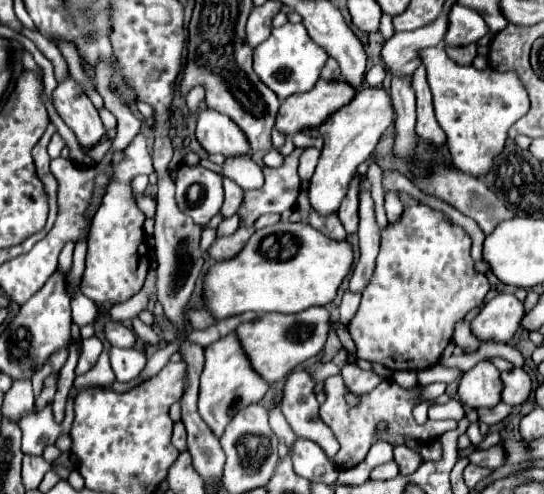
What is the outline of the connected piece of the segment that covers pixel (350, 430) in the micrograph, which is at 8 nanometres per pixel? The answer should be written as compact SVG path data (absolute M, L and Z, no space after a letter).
M331 376L325 380L323 384L323 392L327 396L327 400L321 404L321 420L333 430L337 442L341 444L339 452L335 454L335 466L337 468L353 468L357 466L369 452L371 444L377 442L377 436L375 436L375 428L379 422L387 422L387 434L383 436L385 442L391 442L391 444L405 444L405 438L411 436L415 440L421 440L421 442L431 442L435 438L439 438L443 432L447 430L455 430L457 428L457 420L427 420L423 426L419 426L415 420L413 420L413 406L417 404L417 388L413 390L405 390L401 388L399 384L395 382L381 382L375 390L371 390L369 394L363 394L361 396L361 404L355 406L355 408L349 408L347 402L345 402L345 394L349 392L341 380L341 376Z

